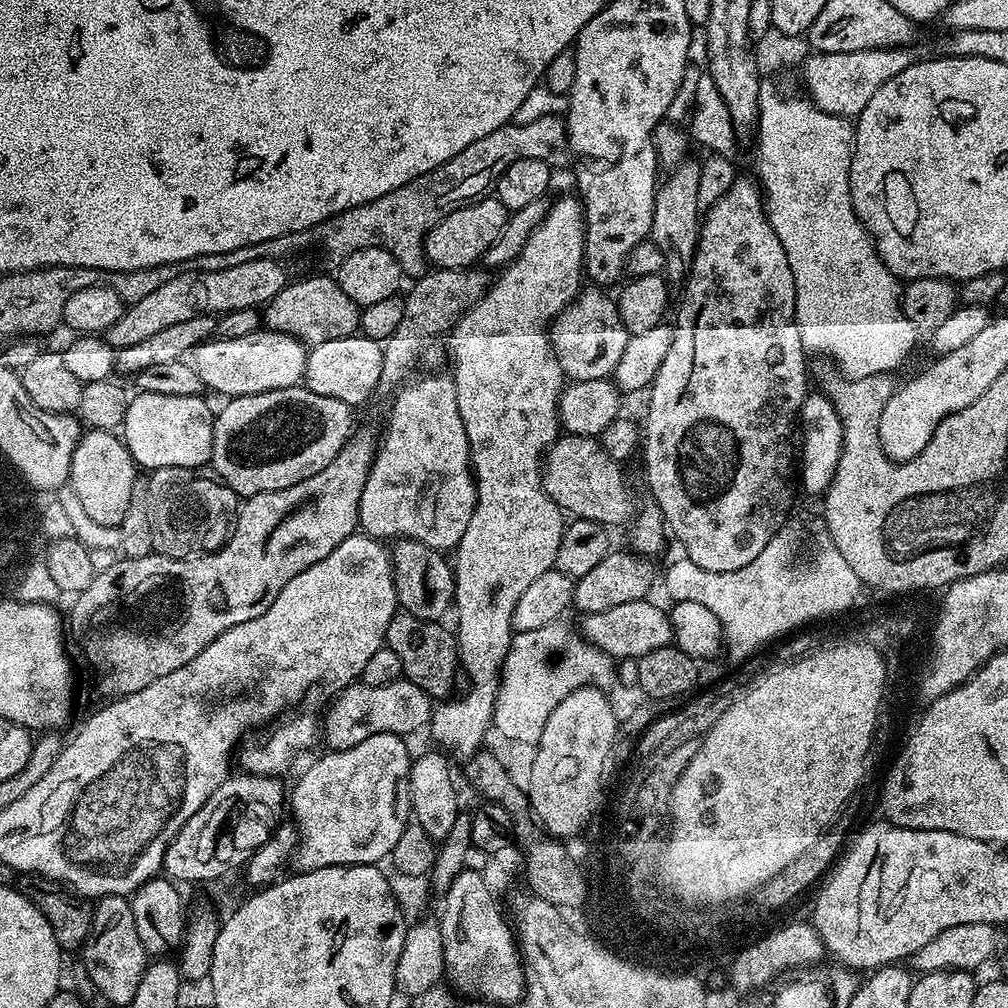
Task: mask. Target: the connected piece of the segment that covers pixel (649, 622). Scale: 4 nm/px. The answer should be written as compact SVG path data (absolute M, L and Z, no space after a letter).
M645 598L635 600L634 602L622 602L622 606L613 606L610 610L601 612L590 612L583 617L584 628L582 635L589 644L609 654L617 661L629 660L635 661L637 658L645 656L650 650L658 648L667 648L673 643L672 639L672 622L667 611L664 612L656 604L651 604L651 599Z

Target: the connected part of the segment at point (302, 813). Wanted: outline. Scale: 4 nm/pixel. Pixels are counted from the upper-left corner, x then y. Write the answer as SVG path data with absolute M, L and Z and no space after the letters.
M393 732L386 734L374 734L366 738L366 742L358 742L358 746L350 746L346 750L328 750L321 760L316 760L300 776L296 789L290 792L290 812L296 815L296 824L300 827L300 853L296 856L296 868L307 870L310 868L325 868L326 866L338 866L339 864L375 864L380 860L387 861L395 850L398 840L402 838L406 819L404 819L404 806L406 810L406 789L409 787L409 776L411 774L413 754L408 753L405 737L395 736Z

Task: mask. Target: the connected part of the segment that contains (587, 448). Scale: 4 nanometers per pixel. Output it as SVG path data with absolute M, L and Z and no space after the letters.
M564 434L548 449L542 461L544 489L569 517L593 520L605 526L627 525L633 519L638 504L632 501L628 480L620 468L623 468L621 461L612 460L599 439Z

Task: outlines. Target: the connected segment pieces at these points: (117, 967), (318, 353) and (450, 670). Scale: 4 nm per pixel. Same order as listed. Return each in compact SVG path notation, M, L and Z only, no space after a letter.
M106 896L95 905L91 932L83 943L82 954L93 986L110 1003L128 1005L138 990L138 982L142 982L146 953L142 938L138 938L138 926L134 926L132 905L125 897Z
M359 334L334 338L330 342L314 344L308 348L302 384L314 394L322 394L326 398L338 398L338 402L357 406L356 404L366 403L377 391L382 362L381 341Z
M400 614L390 622L386 637L387 648L394 650L402 661L404 676L415 682L423 692L436 698L445 695L443 692L452 684L452 675L458 672L458 649L453 633L449 629L447 632L442 625L440 622Z

